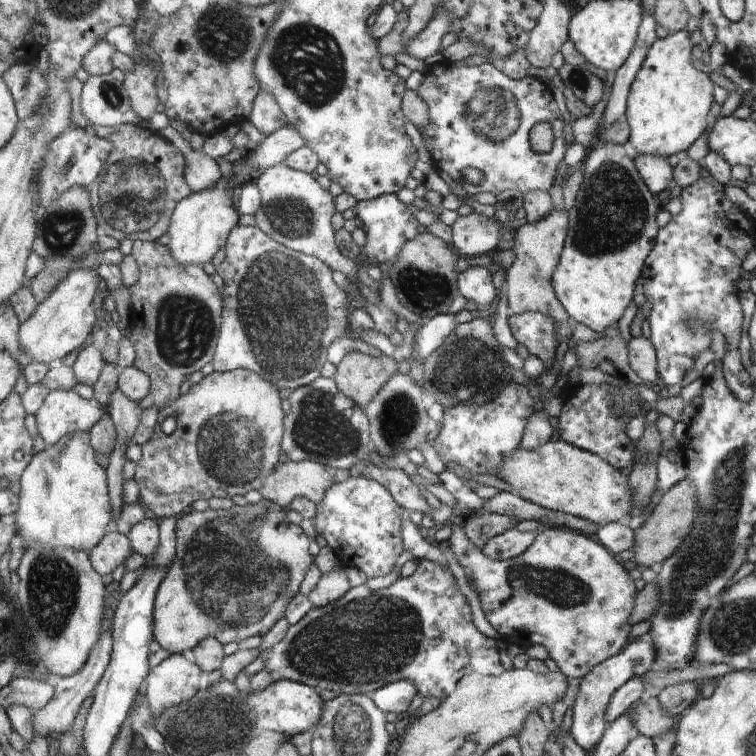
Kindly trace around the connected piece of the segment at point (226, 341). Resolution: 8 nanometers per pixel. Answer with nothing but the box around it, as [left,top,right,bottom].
[213,224,350,391]

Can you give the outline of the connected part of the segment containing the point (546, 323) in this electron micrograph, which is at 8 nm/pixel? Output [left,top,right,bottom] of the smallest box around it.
[508,312,558,371]

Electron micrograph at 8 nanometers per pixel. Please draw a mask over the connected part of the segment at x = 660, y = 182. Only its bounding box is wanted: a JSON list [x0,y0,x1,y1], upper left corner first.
[633,156,673,194]

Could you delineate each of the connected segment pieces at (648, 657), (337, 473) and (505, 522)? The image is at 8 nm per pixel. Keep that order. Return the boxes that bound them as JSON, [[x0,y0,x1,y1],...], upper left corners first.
[[570,641,656,752],[258,459,353,508],[463,513,520,551]]

